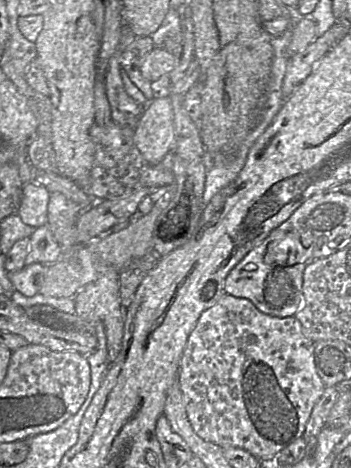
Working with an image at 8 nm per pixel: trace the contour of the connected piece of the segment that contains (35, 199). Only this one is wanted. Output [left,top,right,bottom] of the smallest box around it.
[17,183,51,228]

